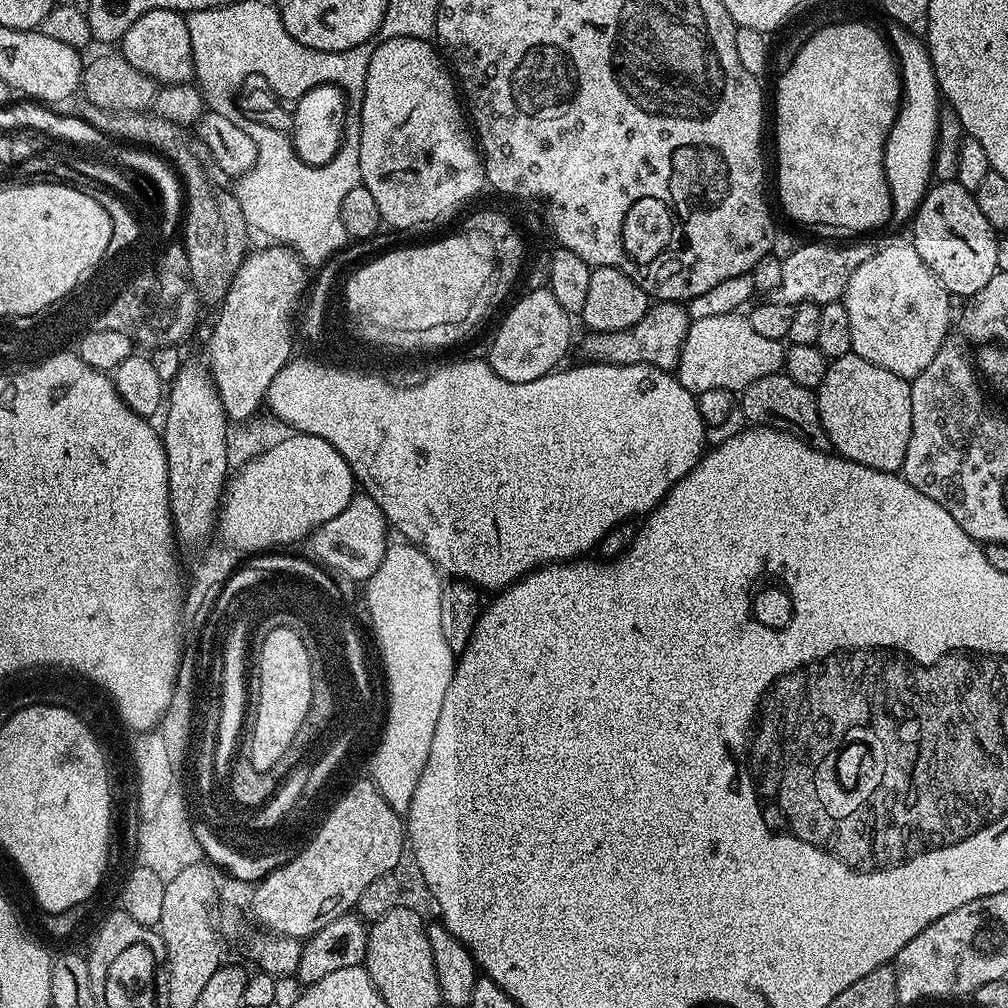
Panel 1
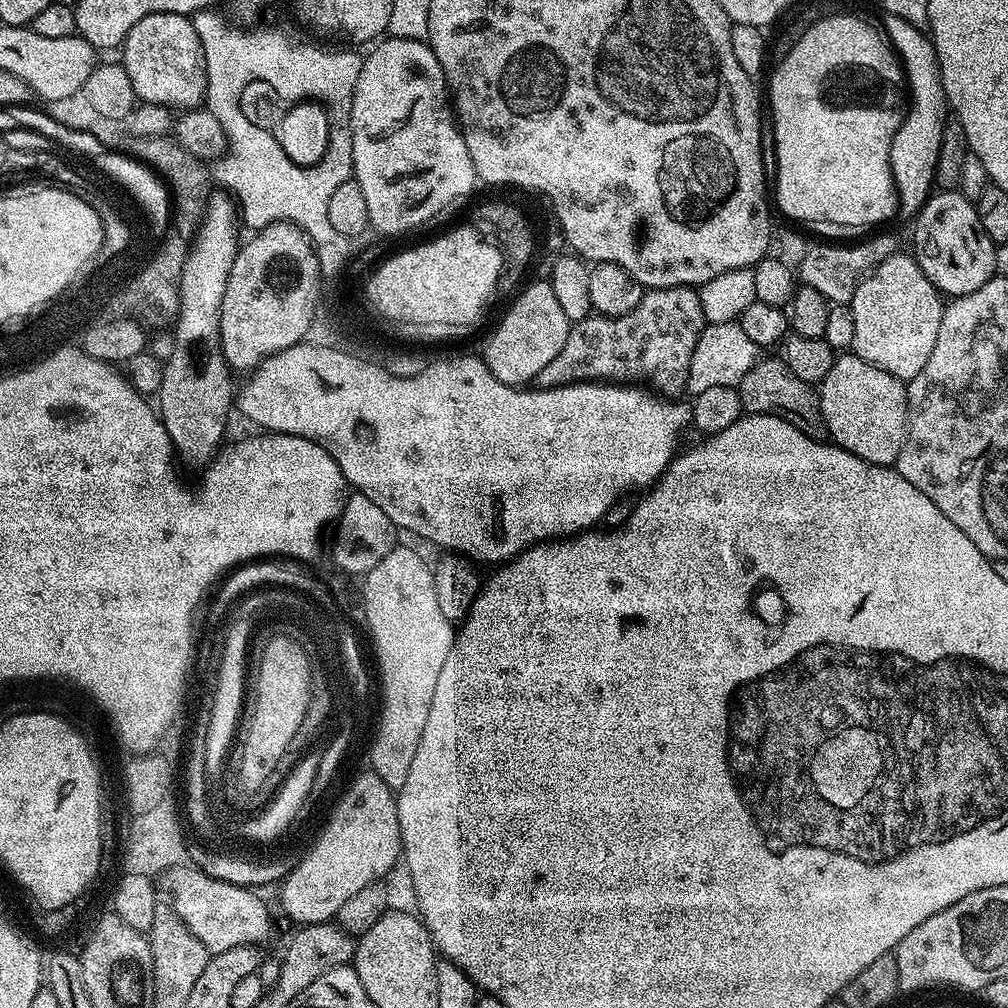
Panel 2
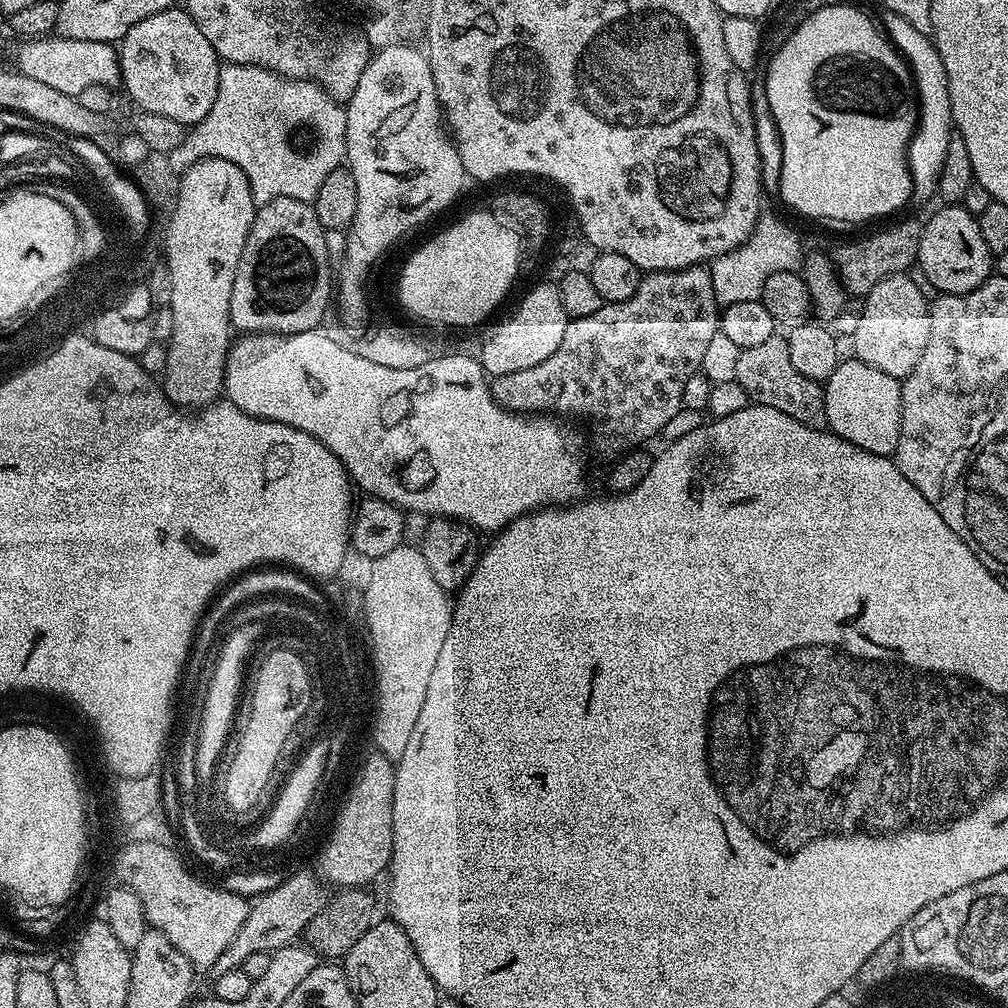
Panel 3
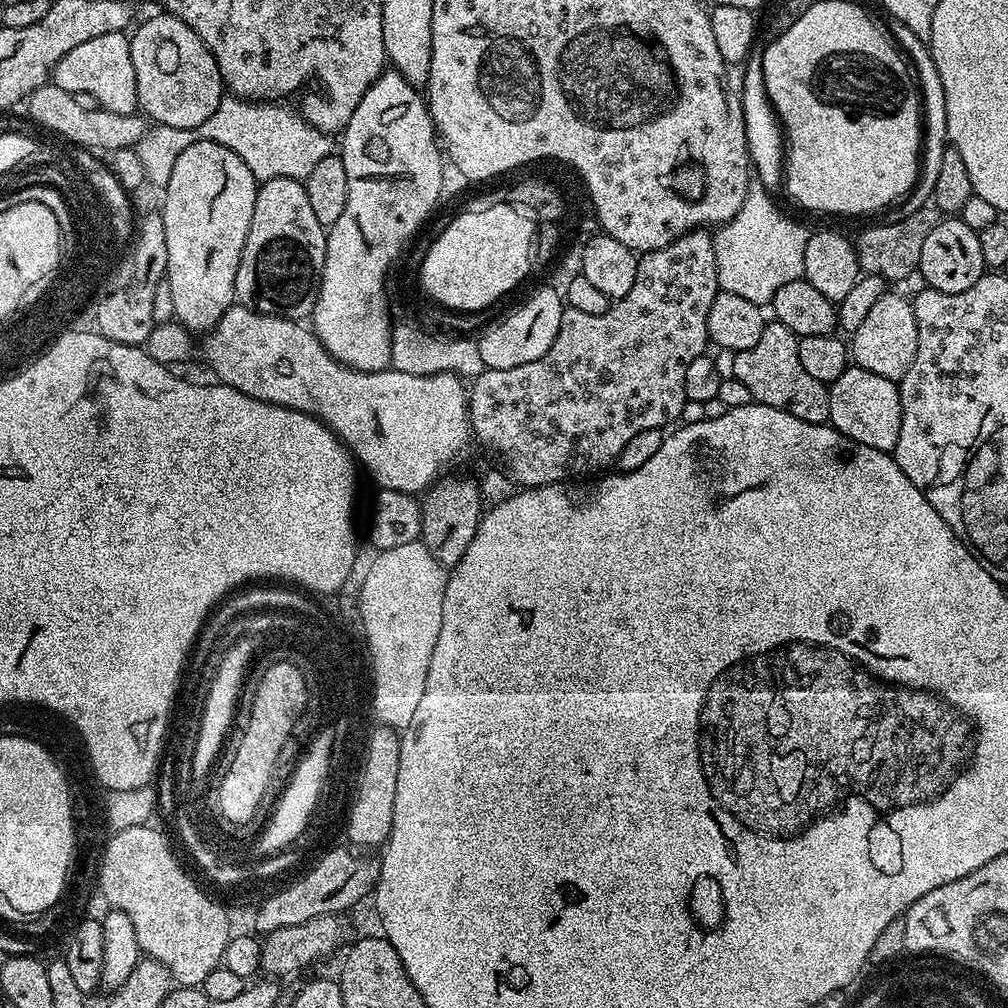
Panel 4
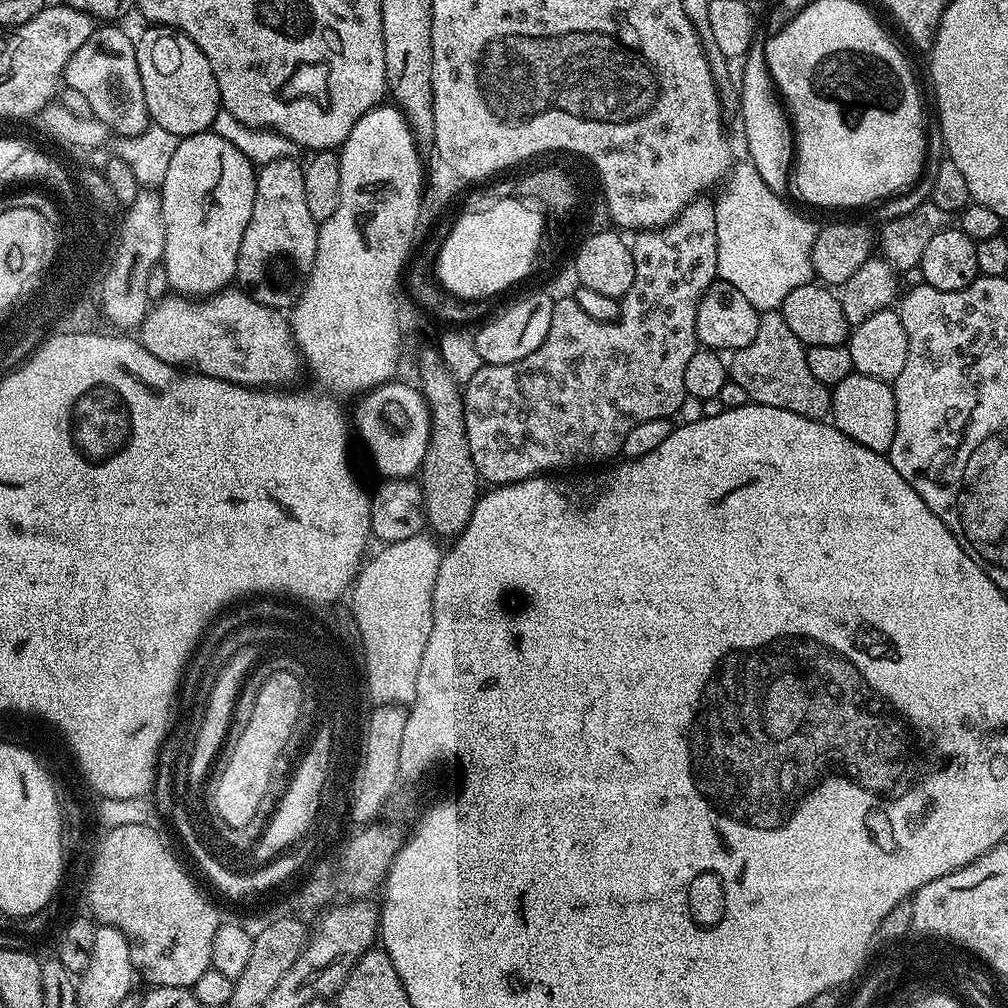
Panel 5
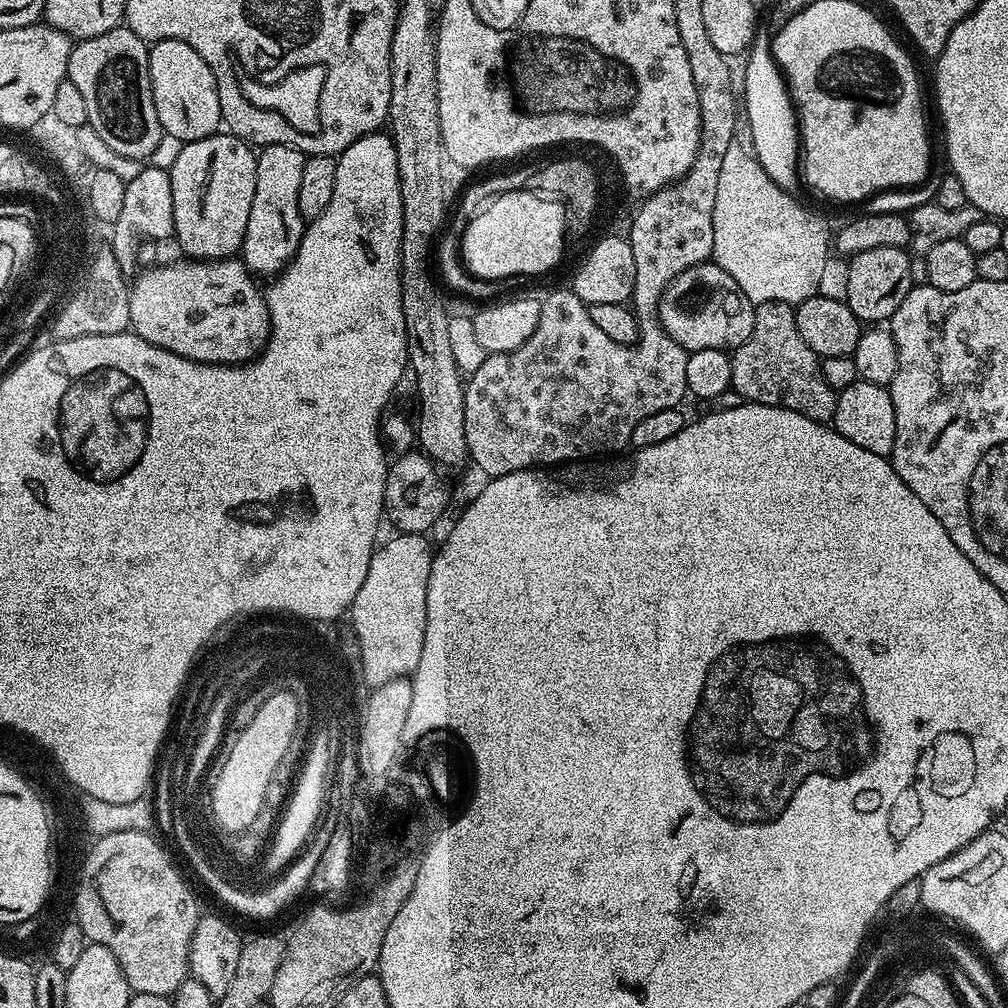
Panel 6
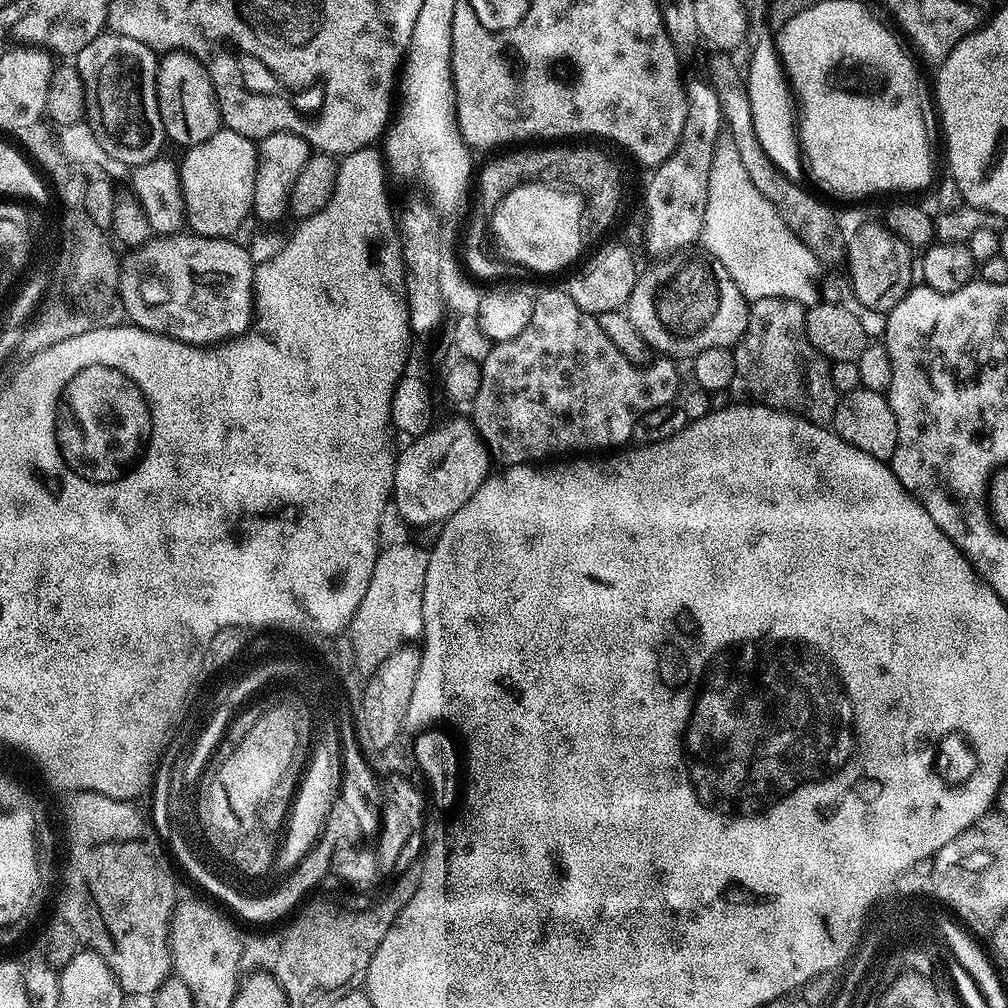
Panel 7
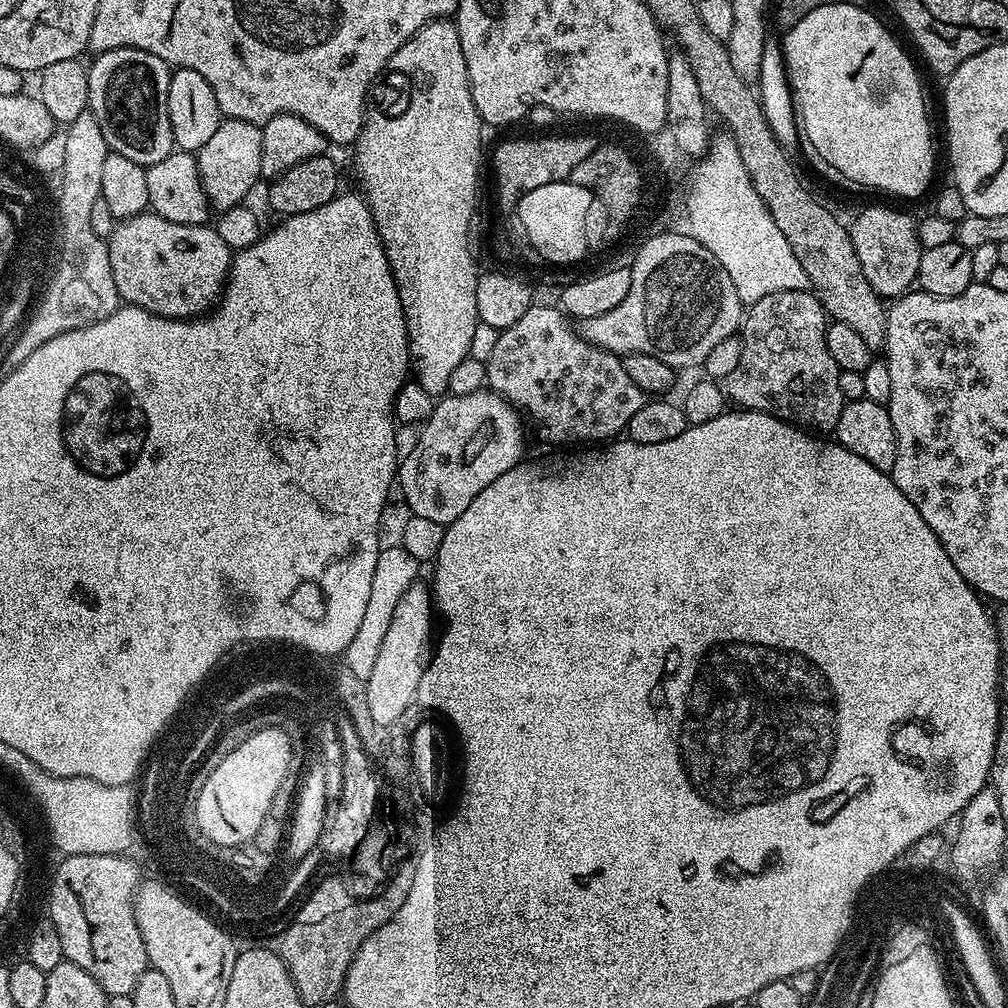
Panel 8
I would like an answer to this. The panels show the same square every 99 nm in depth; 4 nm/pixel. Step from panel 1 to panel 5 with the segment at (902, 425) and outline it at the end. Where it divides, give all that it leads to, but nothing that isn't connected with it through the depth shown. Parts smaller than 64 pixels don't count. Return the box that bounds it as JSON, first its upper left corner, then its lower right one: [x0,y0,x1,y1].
[831,371,896,453]

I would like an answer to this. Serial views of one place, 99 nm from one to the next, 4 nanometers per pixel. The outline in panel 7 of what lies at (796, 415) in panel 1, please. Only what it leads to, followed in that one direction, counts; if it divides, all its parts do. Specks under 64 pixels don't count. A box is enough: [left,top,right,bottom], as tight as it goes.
[731,297,838,425]

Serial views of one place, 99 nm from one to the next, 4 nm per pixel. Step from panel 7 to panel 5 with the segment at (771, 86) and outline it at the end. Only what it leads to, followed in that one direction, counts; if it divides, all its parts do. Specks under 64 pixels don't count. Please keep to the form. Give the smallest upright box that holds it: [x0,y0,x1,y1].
[742,41,788,196]

